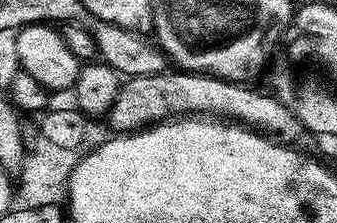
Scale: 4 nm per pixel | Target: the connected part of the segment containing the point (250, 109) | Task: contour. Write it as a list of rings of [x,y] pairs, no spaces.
[[[167,69],[161,74],[126,78],[121,83],[119,94],[115,98],[104,122],[111,126],[114,134],[133,134],[159,120],[169,120],[179,116],[221,116],[227,120],[237,120],[254,128],[261,128],[263,133],[286,145],[295,145],[307,137],[308,132],[300,124],[298,117],[291,112],[278,98],[262,90],[253,90],[253,85],[245,82],[229,82],[223,78],[214,78],[210,74],[191,74],[188,70]]]

